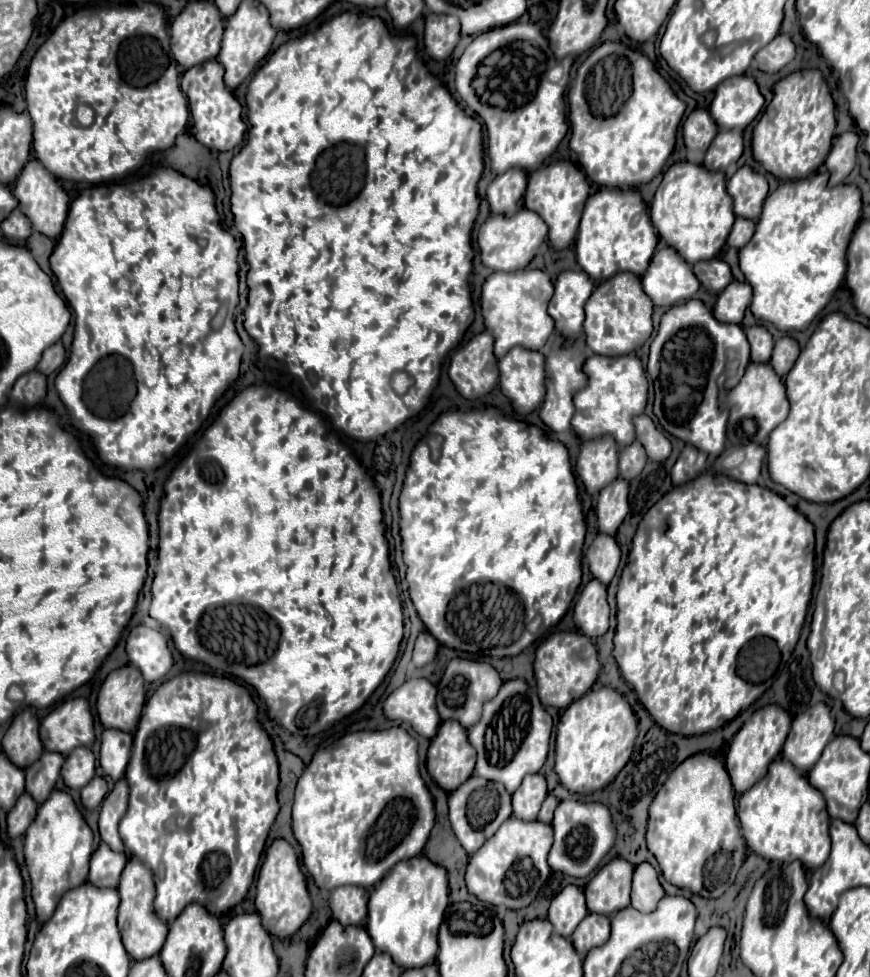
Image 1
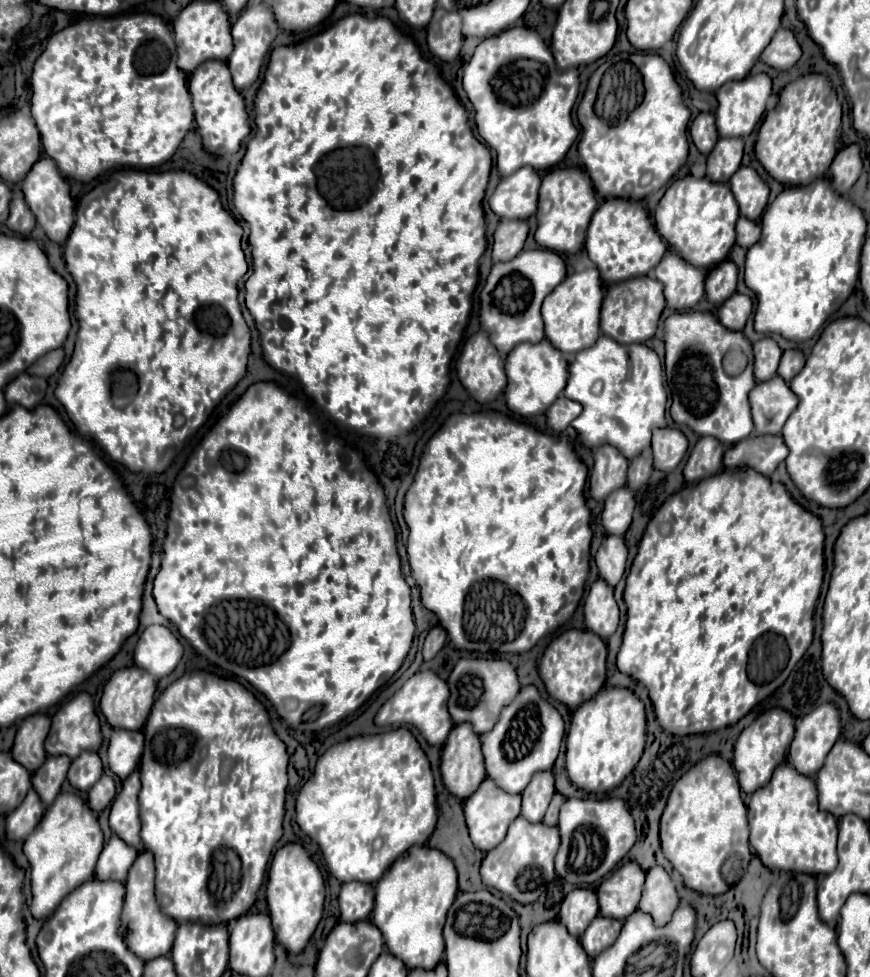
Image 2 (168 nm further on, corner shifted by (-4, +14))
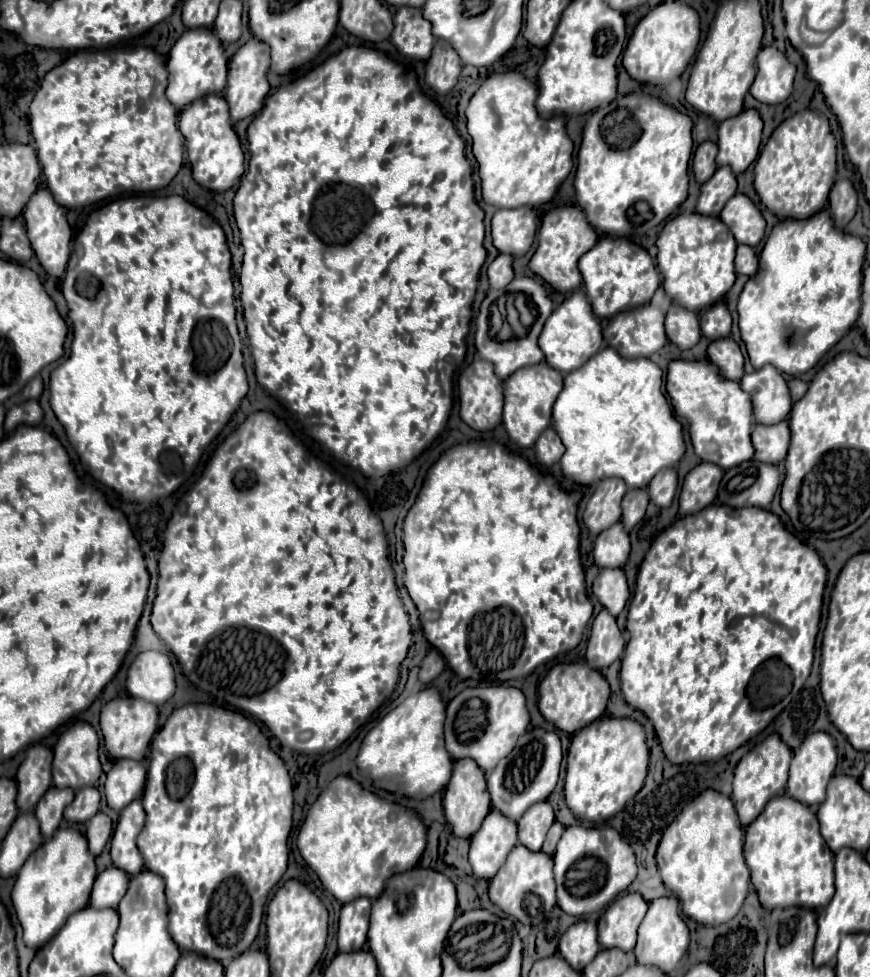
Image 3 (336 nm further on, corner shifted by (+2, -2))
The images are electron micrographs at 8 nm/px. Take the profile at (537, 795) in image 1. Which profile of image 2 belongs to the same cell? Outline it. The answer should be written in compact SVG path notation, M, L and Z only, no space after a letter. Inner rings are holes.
M552 772L536 774L528 784L528 788L522 792L522 816L528 822L542 822L554 792L556 790Z

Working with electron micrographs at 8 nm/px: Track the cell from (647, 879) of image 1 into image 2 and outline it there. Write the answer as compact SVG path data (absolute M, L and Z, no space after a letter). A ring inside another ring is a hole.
M662 866L650 868L646 872L644 894L638 908L644 914L650 914L656 926L664 926L668 924L668 920L672 920L672 912L676 912L678 904L680 898L676 894L676 888L668 872Z

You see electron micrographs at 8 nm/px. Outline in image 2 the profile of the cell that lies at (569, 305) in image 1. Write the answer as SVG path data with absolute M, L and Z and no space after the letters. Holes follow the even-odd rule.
M596 268L568 276L542 304L542 318L546 324L546 340L564 354L576 354L590 348L600 336L600 308L604 288Z

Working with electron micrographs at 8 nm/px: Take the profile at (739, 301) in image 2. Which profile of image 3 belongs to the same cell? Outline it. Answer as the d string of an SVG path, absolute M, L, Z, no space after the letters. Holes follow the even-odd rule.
M724 336L724 338L716 338L710 342L708 346L708 358L718 364L718 370L722 372L722 376L726 376L728 380L740 380L744 370L744 358L740 352L740 344L732 338L732 336Z

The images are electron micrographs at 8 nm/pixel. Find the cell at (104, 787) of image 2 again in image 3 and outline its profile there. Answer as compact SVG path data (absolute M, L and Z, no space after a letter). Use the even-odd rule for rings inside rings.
M98 812L86 822L86 838L90 844L90 852L94 856L98 856L102 852L110 834L112 834L112 820L108 818L108 814Z

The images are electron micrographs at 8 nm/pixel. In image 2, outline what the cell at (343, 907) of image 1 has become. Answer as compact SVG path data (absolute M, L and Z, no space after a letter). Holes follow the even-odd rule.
M364 882L342 884L338 904L342 922L368 920L374 906L374 884L364 884Z

